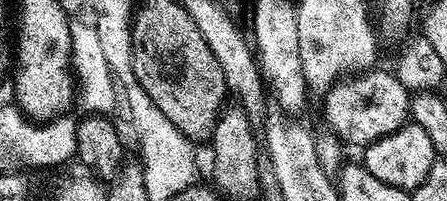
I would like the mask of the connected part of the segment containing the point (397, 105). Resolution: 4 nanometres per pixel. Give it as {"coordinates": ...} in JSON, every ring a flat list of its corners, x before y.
{"coordinates":[[368,70,336,84,326,93,330,129,344,141,352,140,358,146,366,146,401,130,409,123,412,93,401,84,394,71,379,71]]}

